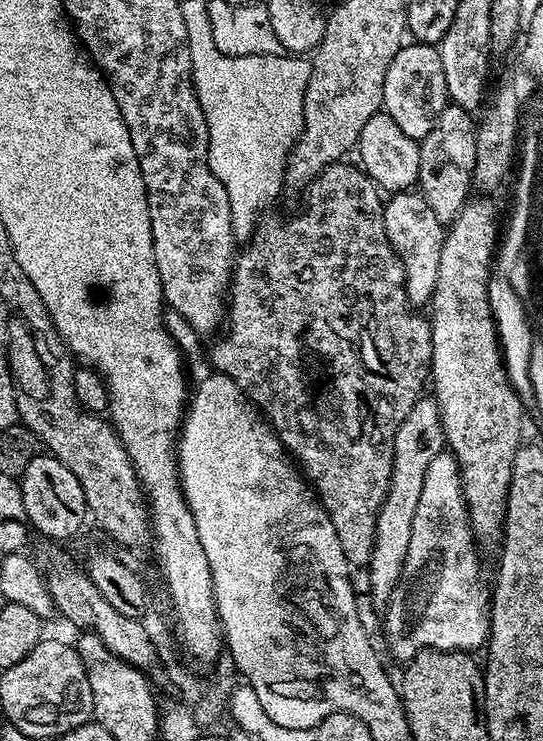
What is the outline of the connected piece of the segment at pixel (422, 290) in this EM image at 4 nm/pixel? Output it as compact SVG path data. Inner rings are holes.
M419 191L394 192L384 205L384 225L390 246L400 255L404 267L404 289L408 302L413 306L427 305L432 299L438 282L438 262L442 258L442 246L446 235L445 225L438 222L430 202Z

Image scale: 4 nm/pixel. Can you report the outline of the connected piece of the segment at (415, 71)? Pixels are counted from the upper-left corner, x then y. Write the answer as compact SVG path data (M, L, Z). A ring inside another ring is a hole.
M405 43L404 47L398 50L398 54L394 54L394 62L390 62L390 66L386 70L386 82L382 86L382 98L384 99L383 111L388 112L390 118L394 118L394 123L410 139L417 142L424 140L426 134L430 134L430 130L434 130L442 110L450 102L446 90L446 73L442 71L439 47L434 44Z

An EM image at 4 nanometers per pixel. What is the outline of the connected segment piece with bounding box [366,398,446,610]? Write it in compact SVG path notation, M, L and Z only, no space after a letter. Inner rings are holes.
M435 399L416 400L410 414L402 418L398 434L394 434L394 466L390 470L390 486L378 510L374 550L366 566L368 588L372 591L372 604L376 610L384 609L390 602L392 588L398 582L406 562L406 550L410 550L410 530L414 530L414 514L418 510L418 498L422 495L422 478L426 478L426 466L430 466L430 462L445 448L440 411Z

